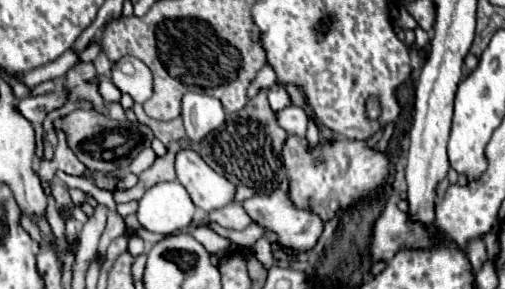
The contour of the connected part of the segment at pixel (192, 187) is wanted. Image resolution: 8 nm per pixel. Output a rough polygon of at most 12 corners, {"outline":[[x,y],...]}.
{"outline":[[192,148],[176,152],[176,174],[206,212],[234,200],[234,184]]}

